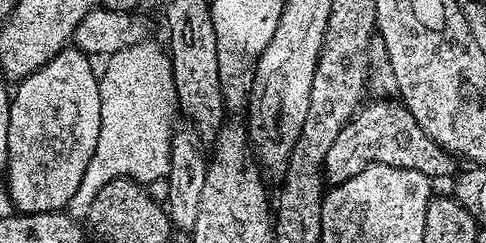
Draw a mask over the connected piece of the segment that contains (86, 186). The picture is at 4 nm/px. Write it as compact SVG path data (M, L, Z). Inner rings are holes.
M155 40L138 42L127 46L121 52L110 55L106 59L107 67L98 75L101 92L101 136L97 140L97 148L93 152L93 160L89 160L89 168L85 168L85 176L81 180L81 188L73 192L73 200L69 200L66 213L76 220L86 219L91 211L97 192L109 180L114 178L134 178L137 182L149 184L153 180L166 179L171 171L171 121L177 118L175 85L171 75L171 55L155 43Z

